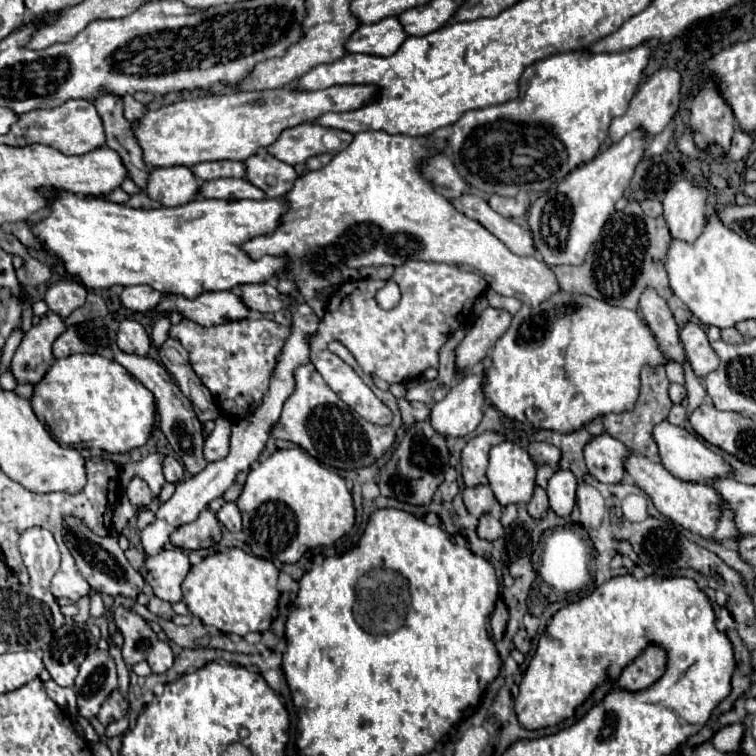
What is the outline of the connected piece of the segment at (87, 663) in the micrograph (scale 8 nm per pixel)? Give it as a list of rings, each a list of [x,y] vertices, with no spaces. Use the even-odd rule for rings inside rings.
[[[97,650],[89,654],[79,666],[79,676],[75,678],[79,714],[87,720],[93,720],[105,696],[113,688],[117,688],[117,668],[109,652]]]

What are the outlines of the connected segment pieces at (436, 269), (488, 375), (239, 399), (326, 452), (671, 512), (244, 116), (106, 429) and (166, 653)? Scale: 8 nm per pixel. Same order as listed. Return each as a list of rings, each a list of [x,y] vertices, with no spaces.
[[[407,260],[403,266],[397,266],[391,280],[401,288],[401,300],[393,310],[383,310],[375,300],[385,280],[343,282],[331,294],[315,336],[319,336],[319,344],[339,340],[355,356],[365,374],[379,376],[389,384],[407,384],[421,378],[417,372],[439,366],[441,346],[467,320],[475,298],[483,294],[487,282],[481,274],[423,260]]]
[[[557,292],[537,308],[523,306],[509,330],[495,342],[491,364],[485,368],[483,394],[503,416],[527,424],[535,430],[573,432],[597,416],[631,410],[639,396],[639,370],[645,364],[665,364],[649,326],[633,310],[611,306],[591,296],[573,296]]]
[[[250,310],[249,315],[243,320],[211,328],[199,326],[183,318],[177,326],[171,326],[169,336],[179,340],[183,348],[189,352],[193,372],[209,388],[219,410],[233,422],[233,416],[237,420],[245,418],[247,408],[253,410],[267,392],[269,374],[275,368],[279,348],[283,348],[285,338],[289,336],[289,328],[266,319],[263,313]]]
[[[313,364],[299,366],[295,370],[297,386],[293,396],[285,402],[279,422],[273,428],[273,438],[289,440],[313,458],[317,458],[327,468],[337,470],[355,470],[375,464],[395,442],[395,432],[401,428],[401,412],[397,408],[397,398],[391,392],[377,390],[379,400],[393,412],[393,420],[387,426],[375,426],[365,422],[355,410],[351,410],[339,396],[325,384],[323,376]]]
[[[629,452],[627,460],[625,460],[625,472],[653,500],[655,508],[663,516],[671,518],[673,522],[681,524],[683,528],[687,528],[703,538],[717,538],[717,540],[731,540],[731,542],[735,542],[741,536],[735,528],[733,514],[721,504],[719,494],[709,484],[679,480],[677,476],[671,476],[671,472],[667,472],[667,468],[663,468],[663,464],[655,464],[635,452]]]
[[[331,86],[315,92],[295,88],[277,90],[241,90],[219,96],[183,98],[157,110],[147,110],[131,122],[135,140],[143,150],[143,162],[149,168],[195,166],[209,160],[247,160],[259,148],[277,140],[281,130],[311,122],[325,112],[347,112],[373,100],[375,86]]]
[[[71,354],[55,360],[45,378],[35,384],[31,406],[59,444],[109,454],[143,446],[155,422],[153,394],[119,362],[99,354]]]
[[[157,642],[155,648],[151,648],[149,656],[147,656],[147,662],[153,670],[153,674],[161,674],[161,672],[167,672],[171,666],[173,666],[173,652],[171,652],[171,646],[167,642]]]

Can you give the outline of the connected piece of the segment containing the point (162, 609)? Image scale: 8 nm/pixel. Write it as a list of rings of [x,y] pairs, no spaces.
[[[153,596],[153,598],[149,600],[147,608],[149,608],[149,612],[153,612],[155,616],[165,618],[165,620],[171,620],[171,618],[175,616],[175,612],[173,612],[171,604],[169,604],[169,602],[165,602],[165,600],[159,600],[157,596]]]

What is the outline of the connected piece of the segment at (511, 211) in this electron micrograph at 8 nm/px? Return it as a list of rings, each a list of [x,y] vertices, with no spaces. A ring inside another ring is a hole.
[[[519,192],[515,198],[503,198],[493,194],[489,198],[489,206],[505,218],[519,218],[529,210],[529,196],[527,192]]]

